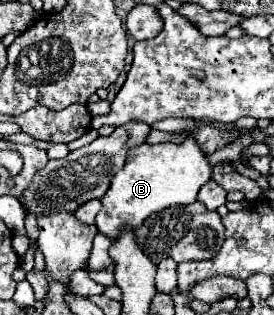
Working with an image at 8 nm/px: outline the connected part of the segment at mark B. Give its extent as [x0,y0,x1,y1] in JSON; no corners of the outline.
[95,128,213,238]

